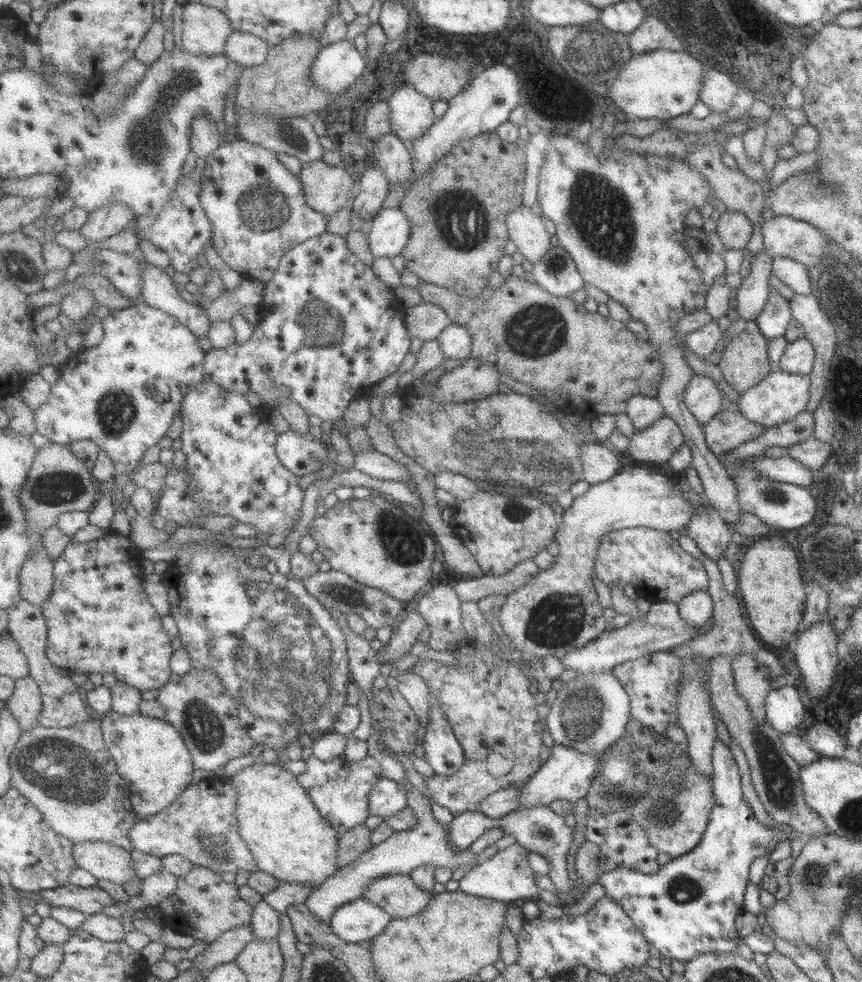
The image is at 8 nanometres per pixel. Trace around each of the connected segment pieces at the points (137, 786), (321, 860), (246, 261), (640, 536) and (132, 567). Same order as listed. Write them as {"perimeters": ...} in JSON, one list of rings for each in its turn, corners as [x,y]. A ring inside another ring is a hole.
{"perimeters":[[[[115,710],[102,717],[102,721],[107,745],[119,763],[120,774],[131,782],[133,802],[140,819],[171,808],[191,788],[197,766],[184,735],[176,726],[142,712],[122,716]]],[[[262,762],[244,768],[228,780],[240,791],[241,831],[254,851],[262,871],[292,884],[300,883],[319,887],[341,870],[338,866],[341,832],[321,813],[312,795],[302,786],[298,775],[275,763]]],[[[238,139],[228,144],[224,142],[206,162],[204,170],[207,183],[204,184],[201,198],[214,225],[214,246],[223,260],[245,279],[272,282],[290,251],[328,230],[330,217],[309,204],[301,176],[283,164],[280,153]]],[[[647,526],[622,528],[600,538],[596,557],[596,576],[604,584],[616,584],[624,589],[631,584],[639,596],[650,600],[678,605],[684,597],[698,591],[706,591],[709,577],[703,562],[696,560],[679,545],[668,539],[668,534]]],[[[113,531],[106,532],[103,538],[86,543],[71,543],[67,551],[56,561],[56,583],[53,599],[46,601],[43,608],[50,628],[48,657],[50,657],[52,663],[71,672],[77,671],[82,674],[90,673],[95,679],[98,679],[104,674],[113,674],[118,678],[119,682],[125,682],[130,686],[135,686],[143,692],[147,690],[160,691],[167,687],[167,684],[171,681],[172,675],[175,673],[172,667],[172,660],[176,651],[173,646],[173,636],[168,634],[162,616],[158,614],[156,606],[152,604],[152,600],[150,600],[150,596],[148,596],[144,577],[144,559],[144,549],[140,548],[132,538],[128,535],[125,536],[124,534]]]]}

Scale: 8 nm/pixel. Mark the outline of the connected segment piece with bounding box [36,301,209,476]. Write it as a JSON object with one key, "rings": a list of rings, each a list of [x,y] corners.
{"rings":[[[141,301],[134,306],[125,309],[111,310],[111,314],[102,320],[104,326],[105,338],[96,346],[88,347],[86,351],[80,354],[74,354],[68,359],[68,365],[64,370],[62,380],[53,386],[51,399],[45,406],[36,410],[39,431],[51,438],[54,443],[61,445],[71,445],[84,439],[90,439],[100,444],[103,450],[110,453],[110,456],[117,464],[119,474],[130,474],[134,470],[138,470],[138,464],[144,460],[144,456],[148,454],[148,450],[152,446],[158,445],[160,440],[164,440],[174,424],[174,420],[178,418],[178,414],[183,412],[184,401],[187,400],[188,394],[204,382],[207,378],[207,358],[208,351],[204,350],[204,346],[200,344],[199,336],[188,325],[179,321],[179,318],[172,316],[168,311],[162,310],[160,307],[152,306],[147,302]]]}

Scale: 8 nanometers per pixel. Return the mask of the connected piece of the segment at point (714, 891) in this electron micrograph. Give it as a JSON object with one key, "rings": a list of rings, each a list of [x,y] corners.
{"rings":[[[722,740],[713,746],[713,795],[714,806],[702,840],[696,848],[682,856],[672,857],[654,875],[628,869],[615,869],[603,873],[597,880],[604,886],[605,896],[615,900],[626,911],[635,925],[643,931],[647,941],[658,948],[664,956],[686,963],[697,954],[735,952],[742,938],[737,931],[736,917],[744,910],[744,890],[749,883],[749,871],[754,858],[770,853],[776,844],[794,835],[785,828],[762,825],[754,817],[750,805],[742,795],[738,764],[732,752]]]}

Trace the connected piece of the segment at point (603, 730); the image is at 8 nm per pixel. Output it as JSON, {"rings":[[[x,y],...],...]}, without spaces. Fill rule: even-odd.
{"rings":[[[611,671],[589,676],[581,673],[576,680],[565,680],[559,692],[551,689],[542,698],[543,702],[553,704],[547,725],[556,744],[575,748],[583,754],[595,754],[608,749],[627,733],[631,698]]]}

